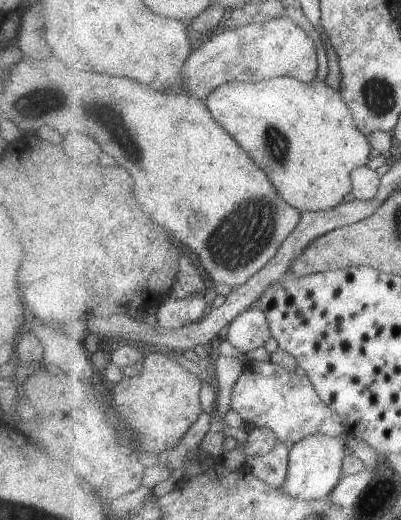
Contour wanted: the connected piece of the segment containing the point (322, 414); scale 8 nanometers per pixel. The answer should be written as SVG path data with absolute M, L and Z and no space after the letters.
M248 359L239 380L233 385L231 408L245 423L256 427L267 427L275 431L281 443L294 445L301 439L313 435L336 437L346 432L346 426L321 397L301 366L288 369L273 360L255 361Z

